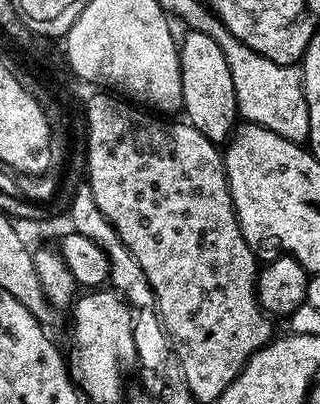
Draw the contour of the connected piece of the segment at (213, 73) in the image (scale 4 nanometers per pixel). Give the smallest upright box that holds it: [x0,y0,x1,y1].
[178,31,240,141]

